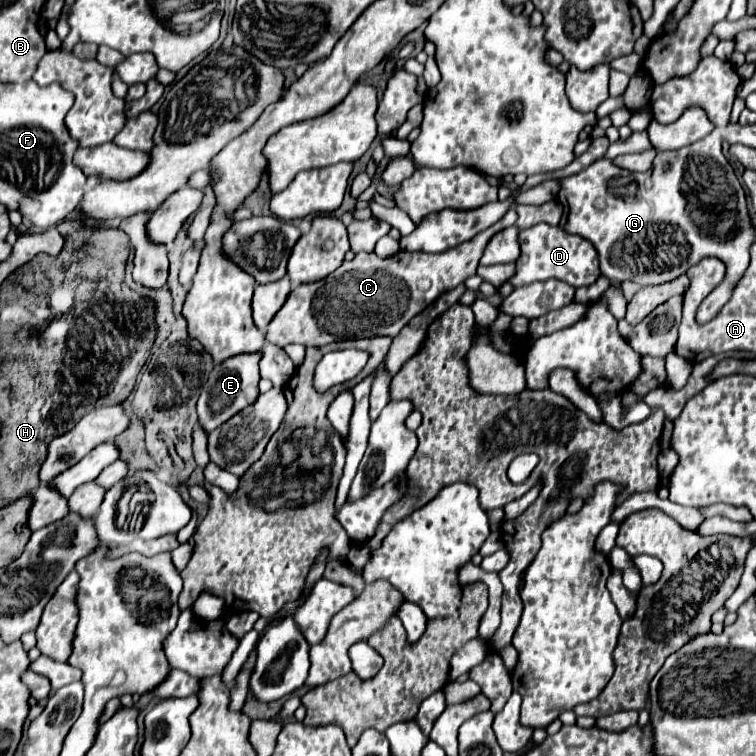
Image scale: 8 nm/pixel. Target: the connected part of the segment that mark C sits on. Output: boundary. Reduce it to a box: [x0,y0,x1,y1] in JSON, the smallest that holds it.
[266,210,516,348]

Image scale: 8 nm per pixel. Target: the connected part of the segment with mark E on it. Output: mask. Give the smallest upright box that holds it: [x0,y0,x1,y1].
[198,350,264,432]

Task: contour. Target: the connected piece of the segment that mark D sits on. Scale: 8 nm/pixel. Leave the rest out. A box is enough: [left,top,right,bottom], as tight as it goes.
[508,224,600,288]

